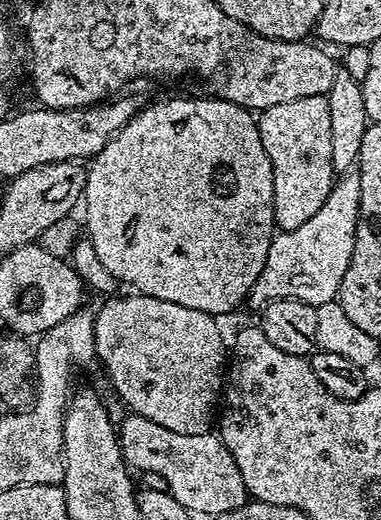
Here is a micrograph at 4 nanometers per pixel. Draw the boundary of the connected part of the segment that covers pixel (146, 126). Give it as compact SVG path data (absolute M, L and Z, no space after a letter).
M202 96L203 98L171 98L168 102L155 102L135 113L115 134L108 138L101 152L90 159L87 169L87 186L82 201L87 202L86 237L96 249L97 257L119 284L128 282L132 291L148 294L157 300L169 300L185 308L200 310L212 316L227 314L239 301L250 293L269 250L269 244L276 233L273 212L273 168L265 148L261 144L259 123L256 115L224 98Z

